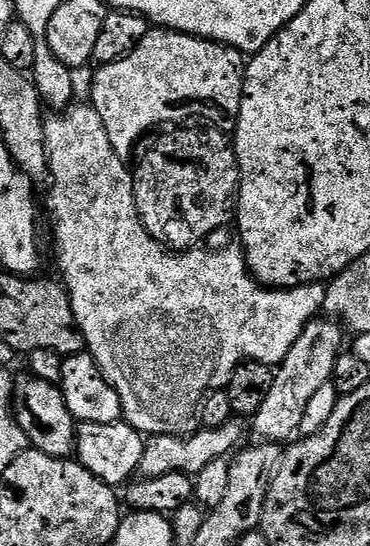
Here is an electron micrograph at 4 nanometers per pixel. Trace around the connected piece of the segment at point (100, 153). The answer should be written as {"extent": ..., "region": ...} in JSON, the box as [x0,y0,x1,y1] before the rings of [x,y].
{"extent":[43,102,327,436],"region":[[[74,102],[51,115],[43,126],[43,134],[46,139],[47,154],[49,156],[50,180],[50,208],[54,211],[54,244],[58,247],[58,268],[62,271],[61,279],[64,287],[70,294],[70,305],[74,311],[74,317],[78,328],[82,331],[84,348],[88,355],[97,363],[98,368],[104,374],[104,378],[114,387],[116,394],[120,394],[122,414],[125,423],[134,427],[137,432],[152,436],[186,436],[193,433],[196,421],[200,416],[203,400],[212,392],[225,389],[230,381],[230,375],[236,370],[236,366],[243,360],[255,360],[261,364],[277,366],[283,358],[292,350],[296,338],[323,311],[326,303],[327,285],[301,284],[295,288],[267,288],[259,284],[250,275],[250,268],[246,265],[246,255],[241,247],[222,248],[219,252],[202,252],[203,250],[167,250],[163,244],[156,242],[148,234],[148,230],[142,225],[142,219],[138,217],[138,207],[134,197],[134,177],[131,169],[126,169],[127,161],[112,150],[112,142],[108,142],[108,134],[104,130],[104,122],[100,122],[100,114],[86,102],[79,104]]]}

